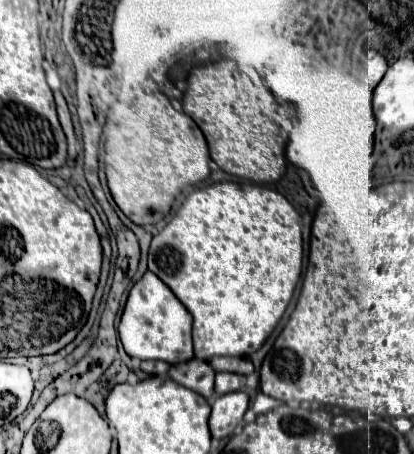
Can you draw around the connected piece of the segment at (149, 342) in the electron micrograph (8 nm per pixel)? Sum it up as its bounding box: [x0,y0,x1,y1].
[119,271,193,365]

